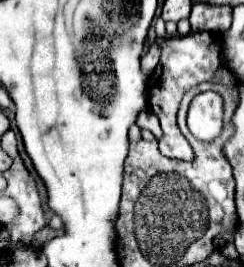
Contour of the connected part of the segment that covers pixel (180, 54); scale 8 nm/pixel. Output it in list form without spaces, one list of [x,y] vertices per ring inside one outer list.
[[[208,31],[202,33],[188,33],[186,37],[172,37],[162,41],[160,47],[160,63],[156,73],[150,77],[150,92],[148,103],[150,110],[159,118],[164,137],[158,141],[160,151],[170,157],[170,159],[180,159],[180,161],[192,161],[194,151],[188,143],[188,139],[182,135],[182,131],[176,125],[176,111],[180,105],[180,99],[186,89],[204,83],[204,81],[216,81],[212,75],[208,75],[210,69],[210,49],[214,43],[214,35]]]

